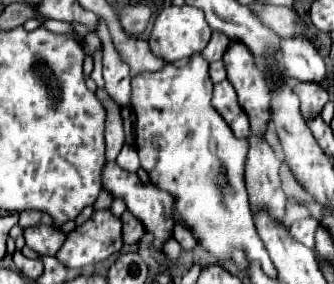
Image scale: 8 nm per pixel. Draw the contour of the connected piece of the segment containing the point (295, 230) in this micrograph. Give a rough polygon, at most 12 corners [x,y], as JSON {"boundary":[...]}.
{"boundary":[[305,218],[289,228],[295,242],[313,248],[315,218]]}

